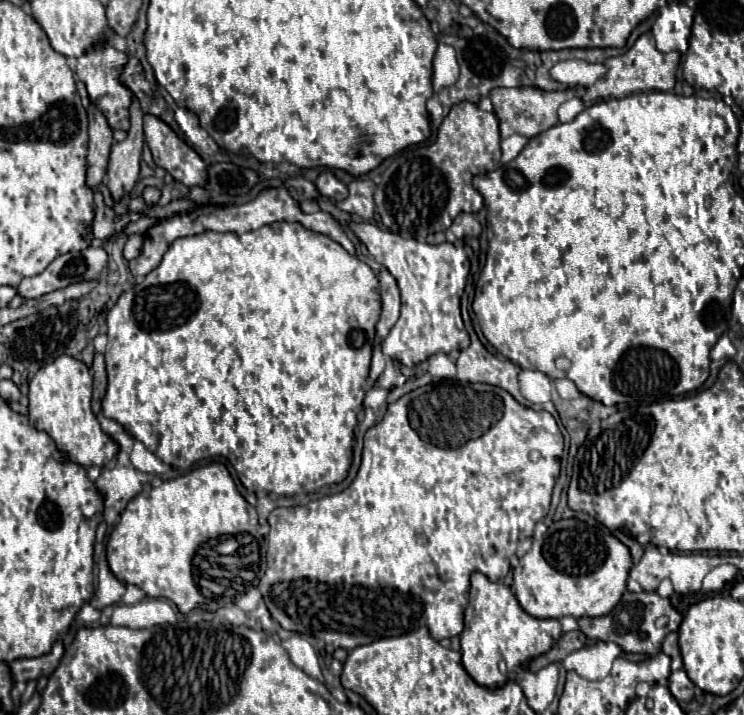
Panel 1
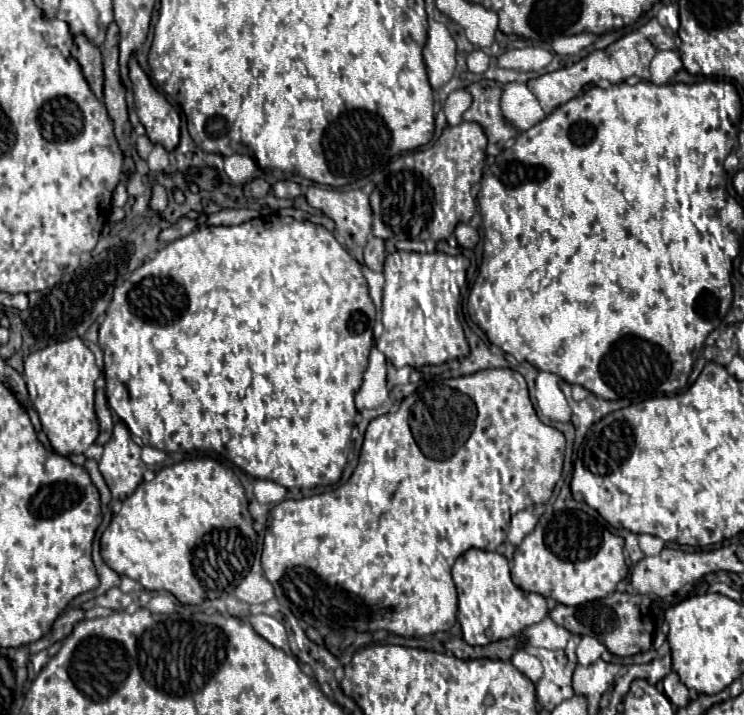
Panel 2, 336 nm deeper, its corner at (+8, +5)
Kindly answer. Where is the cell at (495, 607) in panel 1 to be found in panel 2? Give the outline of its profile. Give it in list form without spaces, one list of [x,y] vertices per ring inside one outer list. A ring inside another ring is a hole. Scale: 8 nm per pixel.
[[[471,548],[457,558],[451,574],[459,594],[457,620],[463,630],[463,640],[471,646],[485,646],[489,642],[505,640],[529,628],[531,624],[541,622],[549,614],[543,596],[525,594],[511,582],[509,562],[497,552],[483,552]]]

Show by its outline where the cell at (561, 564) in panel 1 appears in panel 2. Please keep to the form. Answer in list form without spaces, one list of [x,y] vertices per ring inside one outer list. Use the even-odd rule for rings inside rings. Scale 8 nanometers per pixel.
[[[551,510],[545,512],[535,530],[525,536],[525,540],[515,548],[515,558],[511,566],[513,584],[525,592],[541,594],[543,598],[553,598],[565,606],[579,606],[585,602],[593,602],[611,594],[627,576],[627,564],[623,556],[623,538],[611,534],[599,516],[589,516],[583,510]]]

